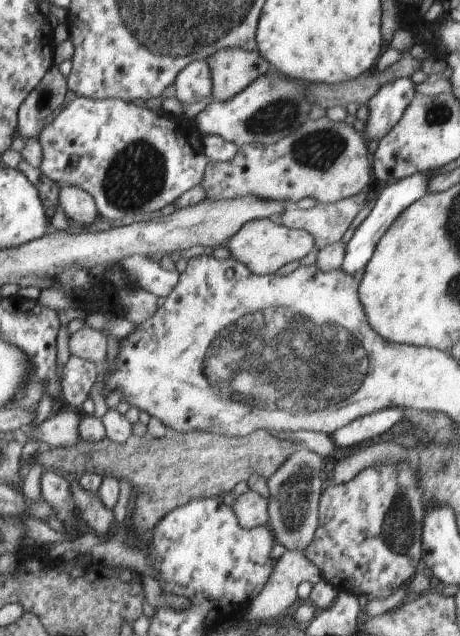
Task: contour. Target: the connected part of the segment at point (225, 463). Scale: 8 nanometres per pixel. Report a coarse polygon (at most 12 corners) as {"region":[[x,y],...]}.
{"region":[[166,429],[79,440],[44,470],[127,479],[132,529],[268,480],[301,442]]}

